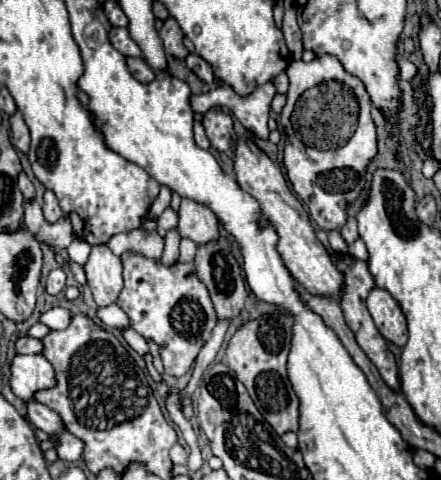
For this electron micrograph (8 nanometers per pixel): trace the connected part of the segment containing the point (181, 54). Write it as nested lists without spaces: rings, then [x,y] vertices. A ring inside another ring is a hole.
[[[174,18],[164,20],[164,26],[160,28],[160,38],[164,42],[164,50],[174,58],[186,58],[188,48],[184,46],[184,34]]]

